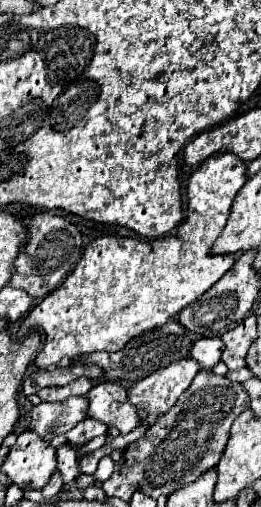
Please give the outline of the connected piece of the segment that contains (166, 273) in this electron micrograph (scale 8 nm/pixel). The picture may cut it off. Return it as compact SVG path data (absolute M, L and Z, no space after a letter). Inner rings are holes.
M213 154L201 162L187 182L189 210L181 226L157 240L135 240L121 236L101 236L93 240L65 282L47 294L21 324L21 334L25 330L41 330L45 334L45 342L37 354L35 366L47 368L57 364L63 356L73 358L97 350L117 352L135 336L163 326L167 320L177 316L183 306L189 306L189 302L195 302L205 290L209 290L209 286L213 286L213 282L217 282L217 278L221 278L221 274L225 274L235 262L231 254L209 256L209 250L225 228L225 222L231 214L231 202L245 182L245 162L233 154Z

